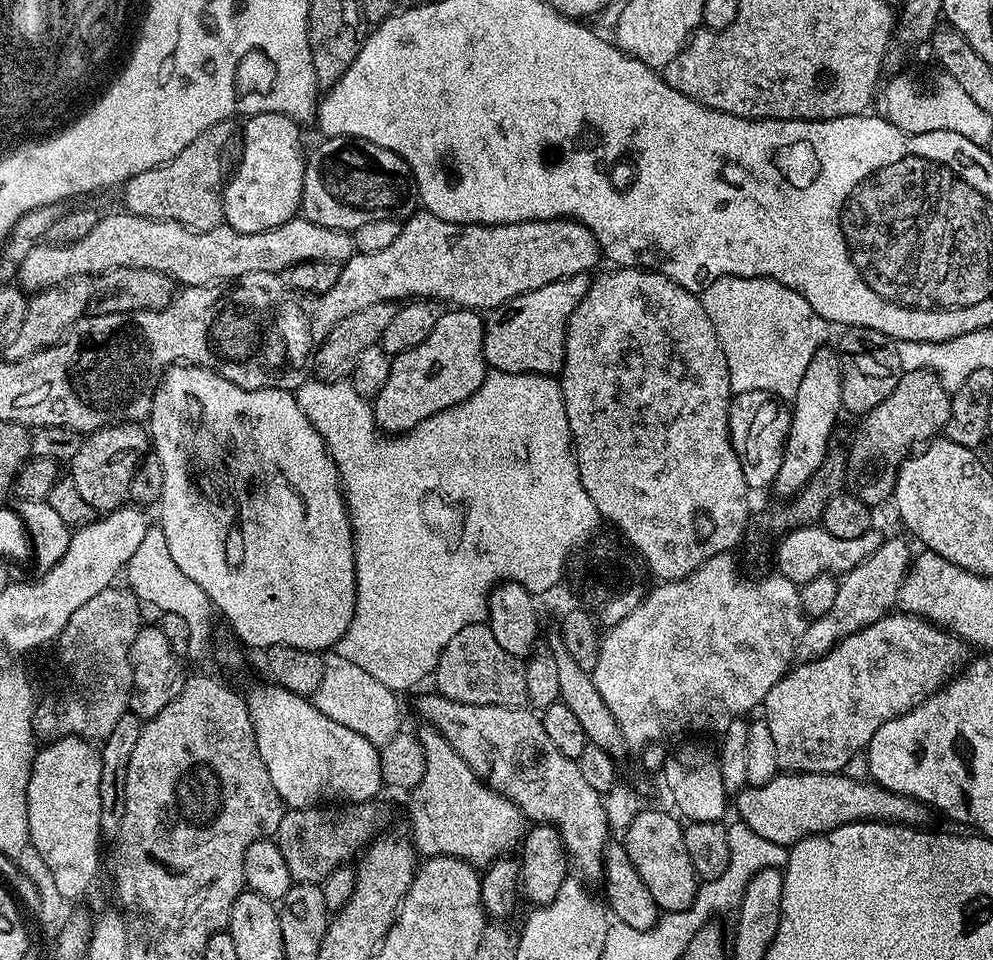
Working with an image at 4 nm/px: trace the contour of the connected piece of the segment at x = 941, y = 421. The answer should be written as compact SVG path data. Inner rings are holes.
M928 368L903 372L890 398L864 413L852 445L847 445L846 484L852 495L870 506L887 501L896 485L896 475L913 449L943 433L950 418L951 401L940 379Z

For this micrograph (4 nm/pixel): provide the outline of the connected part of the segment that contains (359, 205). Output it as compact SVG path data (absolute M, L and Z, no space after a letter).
M329 136L319 142L321 144L313 152L311 149L307 153L304 165L304 185L300 199L303 219L318 226L353 233L358 226L371 220L400 220L417 211L416 179L412 177L407 162L398 154L394 154L394 150L386 150L386 146L374 146L374 142L349 140L342 136Z

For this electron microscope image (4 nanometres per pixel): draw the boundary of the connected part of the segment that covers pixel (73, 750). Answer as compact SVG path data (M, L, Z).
M64 736L45 743L37 751L28 787L28 838L30 847L42 856L50 868L64 902L82 899L100 876L102 798L98 795L98 786L102 786L102 762L93 741L82 736Z

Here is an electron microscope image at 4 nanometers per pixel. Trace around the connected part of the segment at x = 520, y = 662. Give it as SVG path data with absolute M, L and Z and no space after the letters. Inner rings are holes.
M487 623L466 626L446 642L436 660L435 680L435 691L454 702L507 708L522 708L528 704L524 660L514 654L506 654L506 650L498 646Z

